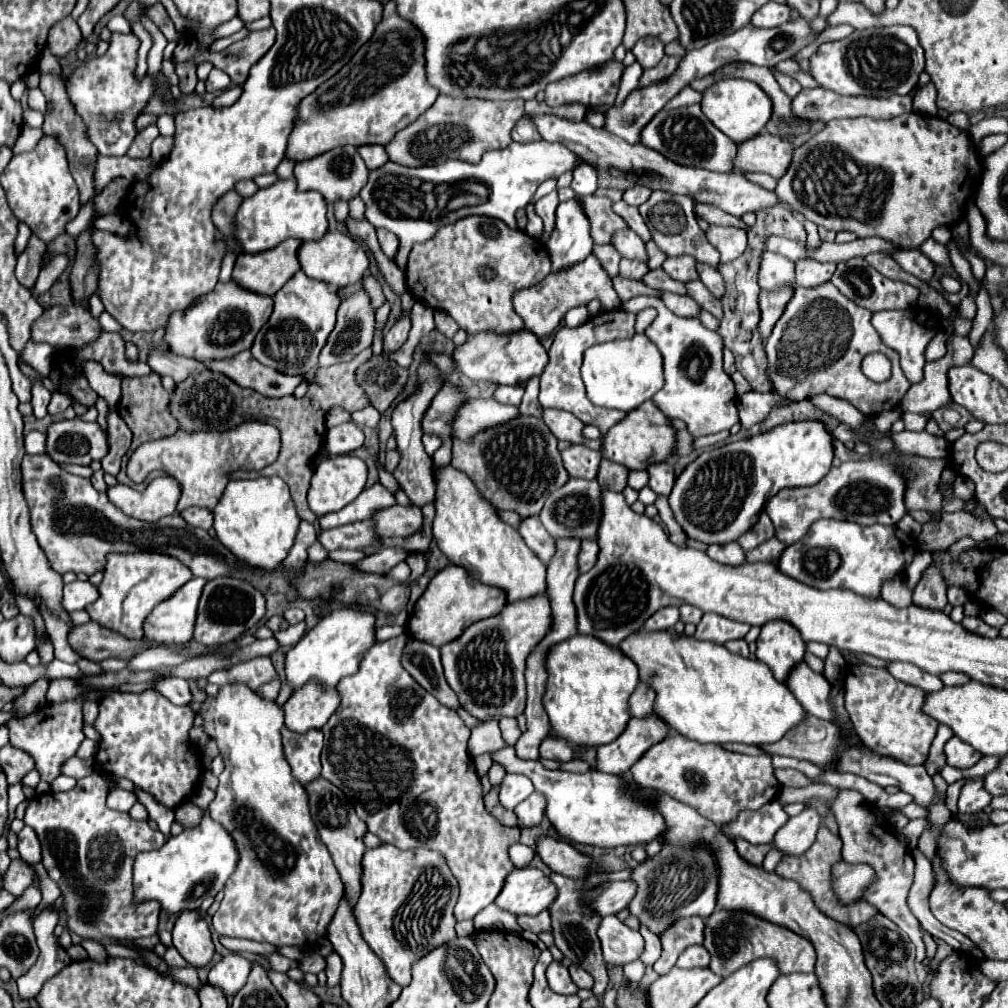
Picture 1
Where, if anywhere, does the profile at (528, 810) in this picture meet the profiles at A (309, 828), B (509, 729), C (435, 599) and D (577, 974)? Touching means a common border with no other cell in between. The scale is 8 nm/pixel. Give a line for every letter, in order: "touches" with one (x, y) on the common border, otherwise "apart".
A: apart
B: apart
C: apart
D: apart

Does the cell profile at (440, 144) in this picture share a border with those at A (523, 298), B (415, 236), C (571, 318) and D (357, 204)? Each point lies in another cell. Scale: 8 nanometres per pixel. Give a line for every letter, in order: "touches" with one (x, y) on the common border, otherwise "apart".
A: apart
B: touches (450, 159)
C: apart
D: apart

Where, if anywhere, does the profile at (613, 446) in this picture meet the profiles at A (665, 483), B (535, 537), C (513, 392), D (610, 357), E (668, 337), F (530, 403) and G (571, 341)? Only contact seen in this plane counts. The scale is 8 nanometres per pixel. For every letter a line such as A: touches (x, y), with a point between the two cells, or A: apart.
A: touches (655, 463)
B: apart
C: apart
D: touches (638, 405)
E: touches (660, 409)
F: apart
G: touches (614, 424)

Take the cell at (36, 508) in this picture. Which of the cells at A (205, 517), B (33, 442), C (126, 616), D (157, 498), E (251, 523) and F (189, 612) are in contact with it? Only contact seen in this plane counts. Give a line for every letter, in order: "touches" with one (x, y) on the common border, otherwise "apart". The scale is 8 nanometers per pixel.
A: touches (191, 524)
B: touches (35, 453)
C: touches (149, 551)
D: touches (133, 516)
E: touches (232, 552)
F: touches (201, 576)

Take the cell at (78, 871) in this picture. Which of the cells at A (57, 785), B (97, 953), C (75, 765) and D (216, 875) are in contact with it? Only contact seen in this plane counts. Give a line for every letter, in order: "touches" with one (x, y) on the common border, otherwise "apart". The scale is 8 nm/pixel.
A: touches (65, 790)
B: touches (91, 939)
C: touches (85, 776)
D: touches (132, 878)

